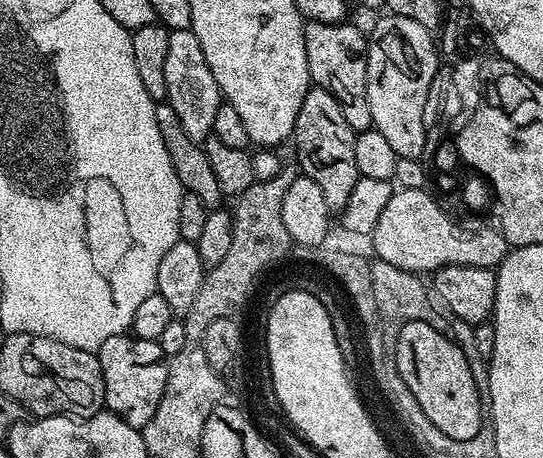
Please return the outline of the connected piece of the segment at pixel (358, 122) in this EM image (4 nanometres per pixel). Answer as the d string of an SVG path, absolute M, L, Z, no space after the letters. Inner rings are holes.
M349 21L339 23L305 23L305 48L309 78L314 84L339 101L343 118L354 133L372 128L371 105L367 105L367 57L369 44L366 32L352 27Z

